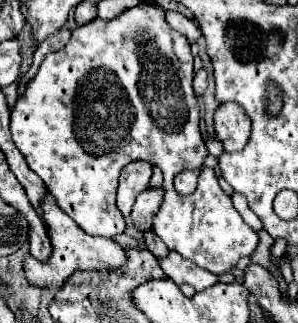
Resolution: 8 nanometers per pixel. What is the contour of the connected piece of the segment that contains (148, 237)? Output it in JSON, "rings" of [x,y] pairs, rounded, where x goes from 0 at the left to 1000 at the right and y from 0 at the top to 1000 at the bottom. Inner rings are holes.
{"rings":[[[490,712],[483,718],[483,749],[490,749],[490,768],[523,793],[523,799],[550,799],[570,774],[564,762],[544,749],[544,737],[517,718],[517,712]]]}

